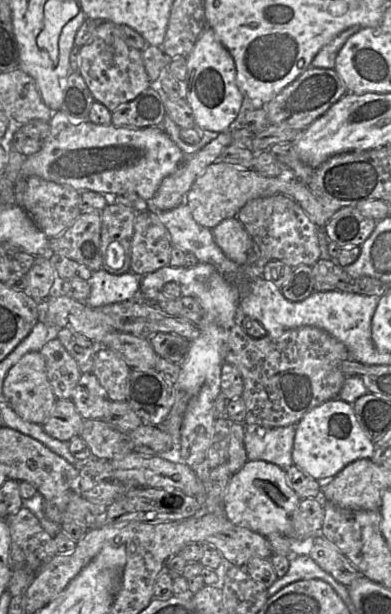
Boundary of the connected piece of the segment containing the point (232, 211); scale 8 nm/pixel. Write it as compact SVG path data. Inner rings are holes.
M221 161L210 164L197 177L186 195L185 204L199 225L213 229L224 219L236 217L239 210L250 200L272 195L284 195L294 200L318 228L324 228L336 213L327 212L313 192L287 169L279 177L270 178L262 176L252 168L238 168Z

